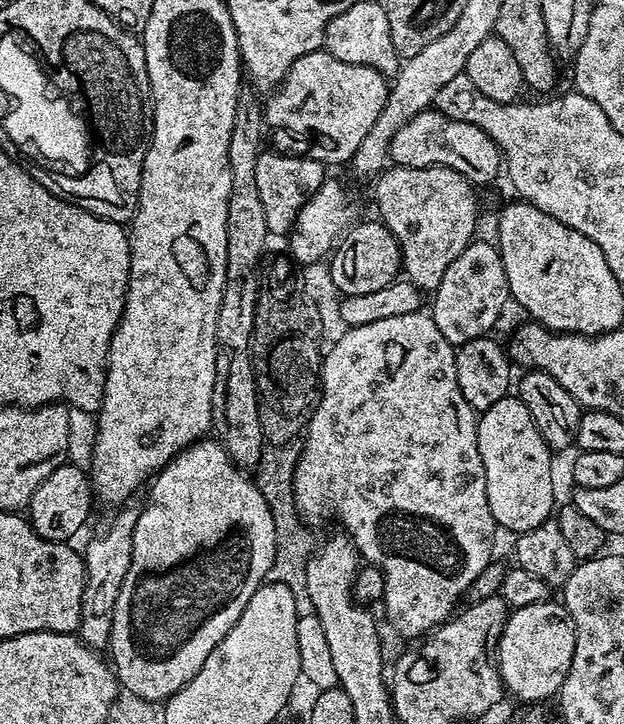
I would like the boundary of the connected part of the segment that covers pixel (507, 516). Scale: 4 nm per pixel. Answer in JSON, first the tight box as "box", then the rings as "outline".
{"box":[476,395,556,534],"outline":[[[515,395],[502,397],[494,406],[479,413],[476,421],[478,430],[478,454],[482,454],[482,466],[486,470],[486,498],[490,502],[490,514],[497,525],[511,534],[519,534],[526,530],[534,530],[553,515],[556,496],[552,493],[552,459],[553,453],[546,446],[542,434],[538,434],[538,426],[534,426],[534,418],[530,418],[530,410]]]}

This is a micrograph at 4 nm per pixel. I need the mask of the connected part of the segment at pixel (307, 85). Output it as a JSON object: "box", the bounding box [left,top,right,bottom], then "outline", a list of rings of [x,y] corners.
{"box":[263,50,389,166],"outline":[[[323,50],[311,52],[298,58],[290,66],[284,83],[267,97],[263,105],[264,122],[269,129],[285,128],[288,132],[305,132],[316,139],[316,145],[310,149],[312,159],[320,161],[325,166],[331,164],[347,165],[358,145],[370,134],[374,122],[378,122],[378,114],[386,106],[388,98],[389,81],[378,70],[370,66],[354,66],[350,62],[338,62],[329,52]]]}

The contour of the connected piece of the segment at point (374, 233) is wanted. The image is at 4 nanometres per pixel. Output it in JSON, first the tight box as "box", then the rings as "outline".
{"box":[327,219,402,297],"outline":[[[379,219],[362,220],[353,223],[341,235],[327,261],[328,276],[332,279],[333,286],[340,291],[341,297],[382,290],[382,286],[393,284],[402,272],[400,247],[392,231]]]}

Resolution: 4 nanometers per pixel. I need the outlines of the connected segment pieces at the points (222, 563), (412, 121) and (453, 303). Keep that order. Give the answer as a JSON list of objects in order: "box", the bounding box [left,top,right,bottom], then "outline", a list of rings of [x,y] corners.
[{"box":[110,438,275,702],"outline":[[[205,438],[196,441],[195,444],[189,446],[180,452],[172,461],[170,461],[165,468],[161,468],[156,473],[154,479],[151,481],[148,492],[148,505],[143,505],[140,508],[140,517],[134,526],[134,554],[130,558],[130,570],[126,570],[126,582],[122,582],[122,590],[118,590],[118,602],[114,602],[114,614],[112,615],[112,634],[110,637],[110,649],[112,648],[112,660],[110,656],[110,664],[116,673],[116,679],[119,687],[126,691],[133,692],[138,698],[151,700],[155,702],[166,702],[172,697],[175,692],[182,690],[182,686],[186,686],[194,678],[194,674],[198,674],[198,670],[202,670],[202,665],[206,662],[206,658],[210,658],[210,654],[214,650],[214,646],[218,646],[218,642],[222,642],[222,638],[226,638],[226,634],[230,634],[230,630],[234,626],[234,622],[238,622],[238,618],[242,618],[242,610],[246,610],[246,602],[250,602],[250,598],[254,598],[254,590],[258,590],[261,584],[265,583],[267,578],[267,571],[270,570],[271,563],[274,562],[275,554],[275,532],[274,519],[271,517],[270,506],[267,505],[264,499],[262,490],[256,485],[255,479],[245,469],[240,468],[228,456],[220,441],[215,438]]]},{"box":[389,110,502,186],"outline":[[[429,110],[422,114],[414,114],[402,126],[390,142],[389,161],[401,168],[429,168],[442,166],[450,170],[458,170],[474,186],[488,184],[502,172],[500,148],[478,126],[470,126],[470,122],[458,122],[446,114]]]},{"box":[430,239,509,346],"outline":[[[473,239],[468,248],[462,250],[450,266],[446,266],[446,274],[442,274],[442,282],[438,282],[431,297],[430,315],[434,326],[438,326],[438,330],[442,330],[442,338],[454,346],[489,335],[495,329],[498,314],[509,298],[500,249],[495,243],[487,244],[480,239]]]}]

